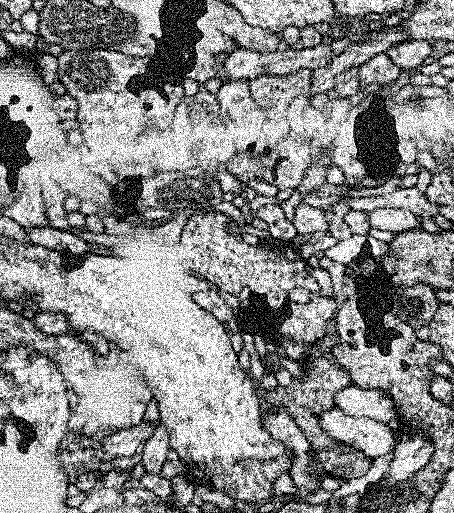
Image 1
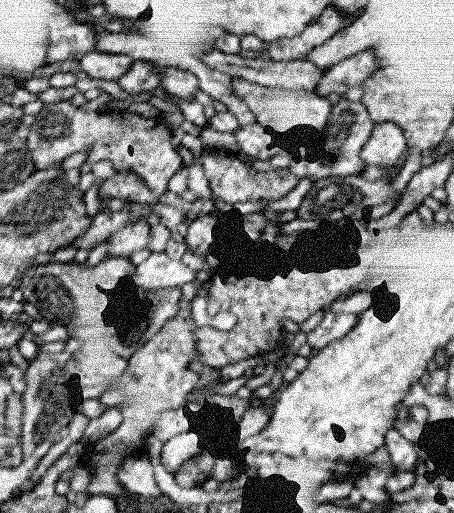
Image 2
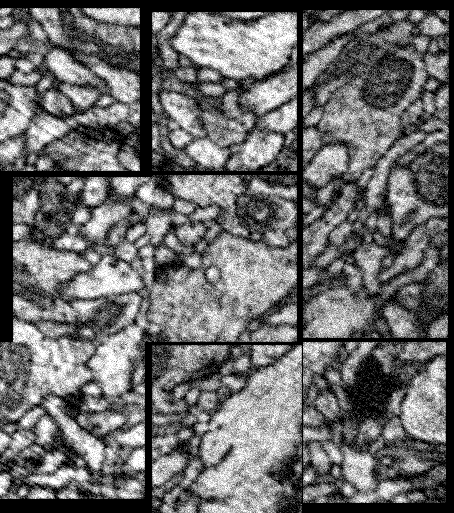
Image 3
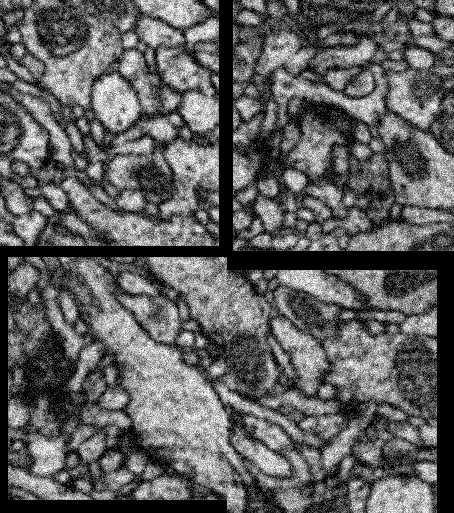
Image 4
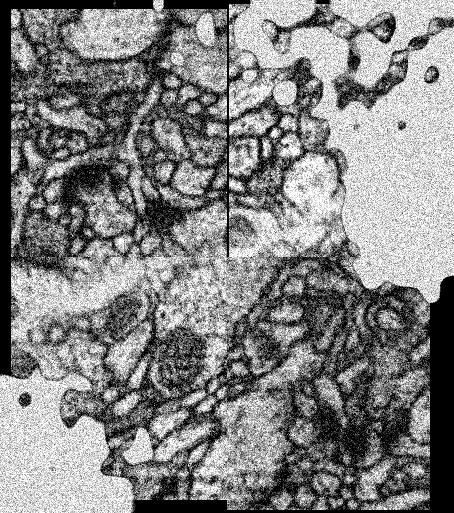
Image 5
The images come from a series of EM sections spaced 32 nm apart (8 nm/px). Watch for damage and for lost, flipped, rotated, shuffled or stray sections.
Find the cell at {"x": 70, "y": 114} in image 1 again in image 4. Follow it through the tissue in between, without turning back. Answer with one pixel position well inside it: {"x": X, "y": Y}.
{"x": 36, "y": 68}

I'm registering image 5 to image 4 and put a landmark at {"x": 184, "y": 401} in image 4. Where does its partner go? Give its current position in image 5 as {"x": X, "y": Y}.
{"x": 237, "y": 436}

